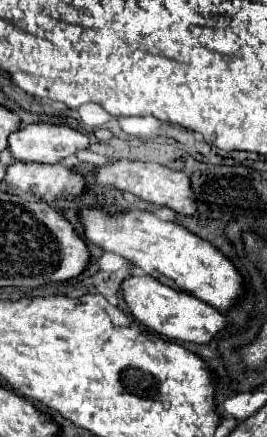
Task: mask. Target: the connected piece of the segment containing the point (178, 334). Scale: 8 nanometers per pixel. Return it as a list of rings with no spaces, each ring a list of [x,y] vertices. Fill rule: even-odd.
[[[128,276],[122,280],[120,294],[132,312],[132,316],[150,332],[156,332],[160,336],[168,336],[178,342],[196,342],[206,344],[212,340],[212,336],[226,326],[226,318],[212,308],[210,304],[186,294],[178,292],[170,286],[160,284],[152,276]]]

